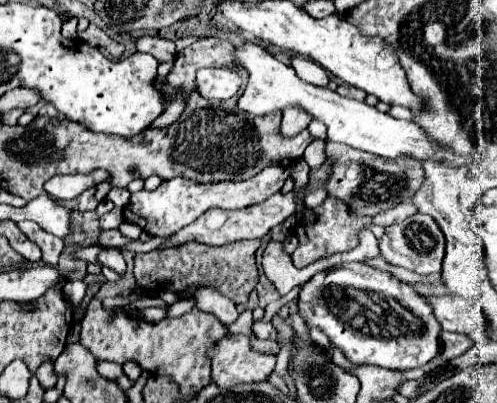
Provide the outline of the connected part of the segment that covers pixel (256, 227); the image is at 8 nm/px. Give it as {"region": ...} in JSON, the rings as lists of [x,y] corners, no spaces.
{"region":[[[302,189],[302,191],[290,191],[286,195],[276,193],[276,195],[268,197],[266,201],[262,201],[258,205],[244,207],[244,209],[234,209],[234,211],[226,211],[226,209],[218,209],[216,207],[216,209],[200,215],[200,219],[196,219],[188,227],[182,227],[178,233],[174,233],[172,237],[168,237],[164,243],[158,245],[158,249],[178,247],[178,245],[184,245],[184,243],[190,243],[190,241],[204,243],[204,245],[226,245],[226,243],[232,243],[232,241],[238,241],[238,239],[262,239],[274,225],[282,223],[286,217],[290,217],[290,215],[296,213],[296,201],[294,201],[294,197],[296,199],[298,197],[304,199],[304,195],[306,195],[306,189]]]}

